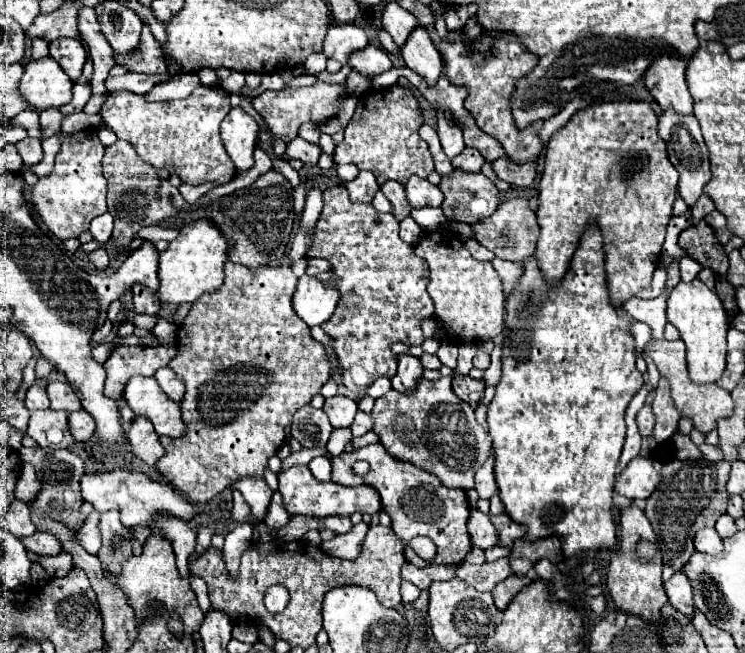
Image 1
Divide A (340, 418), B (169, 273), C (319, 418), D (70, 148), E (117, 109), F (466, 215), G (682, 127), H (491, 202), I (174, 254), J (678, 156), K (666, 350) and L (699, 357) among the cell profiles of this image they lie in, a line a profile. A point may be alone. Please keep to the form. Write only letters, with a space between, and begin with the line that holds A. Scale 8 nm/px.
A
B I
C
D
E
F H
G J
K
L

